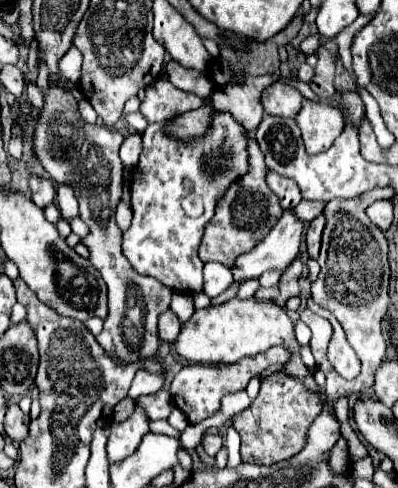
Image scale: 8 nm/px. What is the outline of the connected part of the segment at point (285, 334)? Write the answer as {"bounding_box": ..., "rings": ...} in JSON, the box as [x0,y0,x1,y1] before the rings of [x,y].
{"bounding_box":[174,298,316,392],"rings":[[[232,298],[220,306],[196,310],[192,320],[182,326],[182,332],[174,342],[180,358],[190,362],[200,362],[200,364],[236,362],[244,356],[254,356],[258,352],[264,352],[276,344],[292,352],[292,358],[284,365],[284,373],[302,378],[308,384],[308,388],[316,392],[316,382],[300,358],[299,345],[294,336],[294,324],[288,318],[284,306],[278,306],[272,300]]]}

